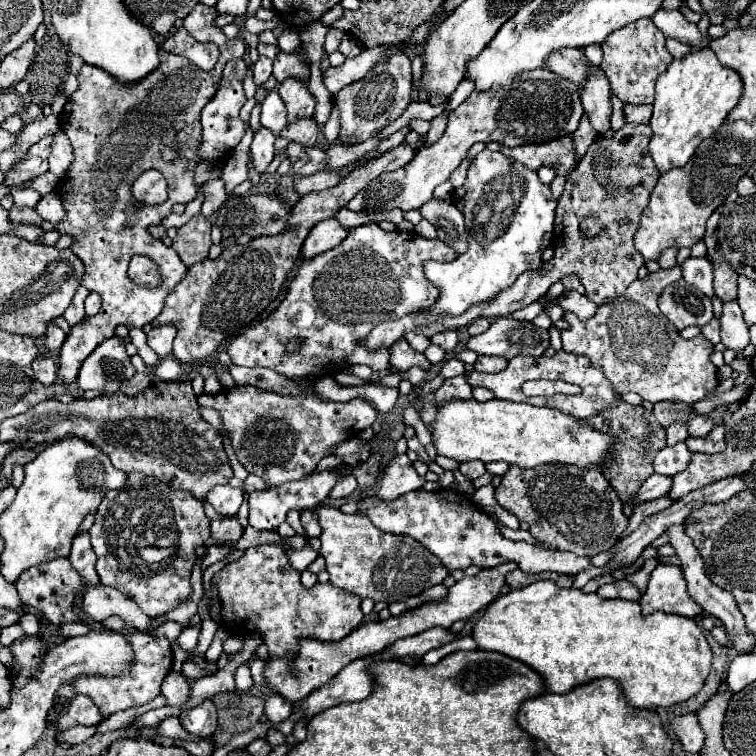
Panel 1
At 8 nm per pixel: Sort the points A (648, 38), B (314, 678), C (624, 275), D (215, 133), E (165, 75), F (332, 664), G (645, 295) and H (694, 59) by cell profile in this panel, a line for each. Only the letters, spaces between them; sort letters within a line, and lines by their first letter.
A
B F
C
D
E
G
H

